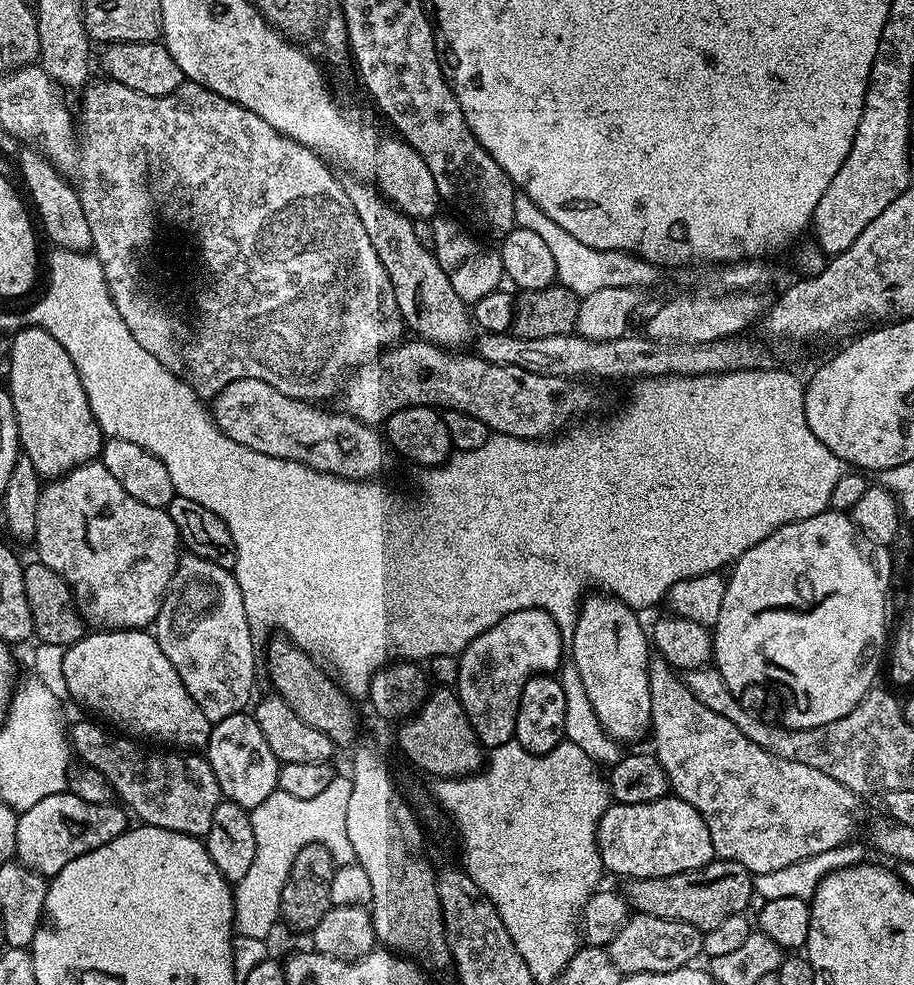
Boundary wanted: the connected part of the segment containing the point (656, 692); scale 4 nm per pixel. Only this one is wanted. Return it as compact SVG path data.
M656 658L649 663L648 681L652 687L650 732L653 737L656 735L654 754L660 760L662 770L666 770L669 789L702 814L719 859L738 862L755 877L842 846L857 835L856 811L861 801L842 783L821 770L788 761L763 749L734 722L703 705L678 675L677 669L664 659Z

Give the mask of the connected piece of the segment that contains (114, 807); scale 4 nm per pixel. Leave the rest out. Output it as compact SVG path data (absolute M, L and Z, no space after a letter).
M66 790L50 794L38 806L30 806L30 810L20 813L15 859L41 876L51 878L57 876L62 866L74 862L74 858L106 846L106 842L118 838L129 827L129 813L119 803L82 802L82 798L74 798Z

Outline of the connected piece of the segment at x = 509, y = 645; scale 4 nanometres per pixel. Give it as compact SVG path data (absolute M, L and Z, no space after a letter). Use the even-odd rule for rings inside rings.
M544 608L514 610L514 614L506 614L502 622L478 634L464 648L458 657L460 669L454 691L485 749L497 748L514 739L518 706L526 682L543 669L540 668L543 664L559 665L565 656L565 637Z

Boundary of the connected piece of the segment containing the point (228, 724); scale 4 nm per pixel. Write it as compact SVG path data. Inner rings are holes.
M247 711L230 714L230 718L222 718L213 723L206 745L206 759L210 770L214 770L221 797L232 800L238 806L255 810L271 798L272 792L277 791L281 763L274 750L270 750L266 738L262 738L262 730L258 730L255 715Z

